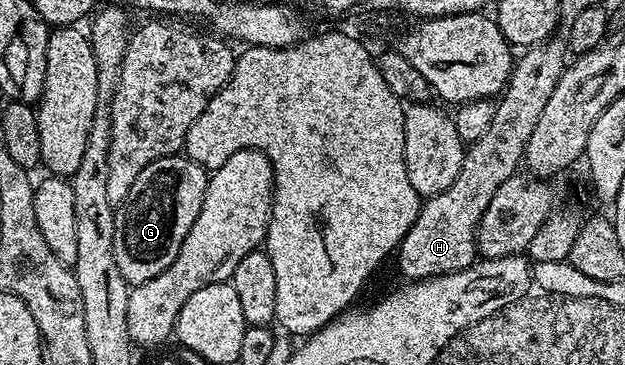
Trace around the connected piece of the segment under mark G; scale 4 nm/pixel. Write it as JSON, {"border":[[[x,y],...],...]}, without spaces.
{"border":[[[183,153],[163,155],[153,165],[141,169],[137,181],[133,181],[133,189],[129,189],[127,202],[115,212],[113,229],[113,257],[121,277],[129,285],[149,281],[173,265],[185,233],[193,229],[193,221],[201,213],[208,178],[208,168]]]}

